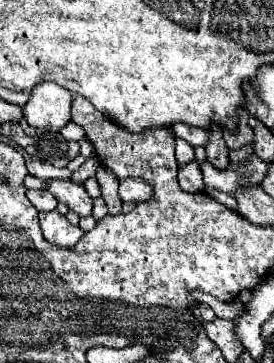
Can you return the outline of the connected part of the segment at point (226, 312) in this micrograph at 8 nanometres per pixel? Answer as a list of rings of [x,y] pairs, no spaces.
[[[193,292],[193,296],[195,296],[197,302],[205,302],[207,306],[211,306],[213,312],[215,312],[219,318],[231,318],[231,320],[233,320],[235,314],[241,316],[241,306],[243,306],[243,304],[241,304],[239,300],[235,300],[235,302],[219,302],[215,296],[209,296],[209,294],[205,294],[205,292]]]

